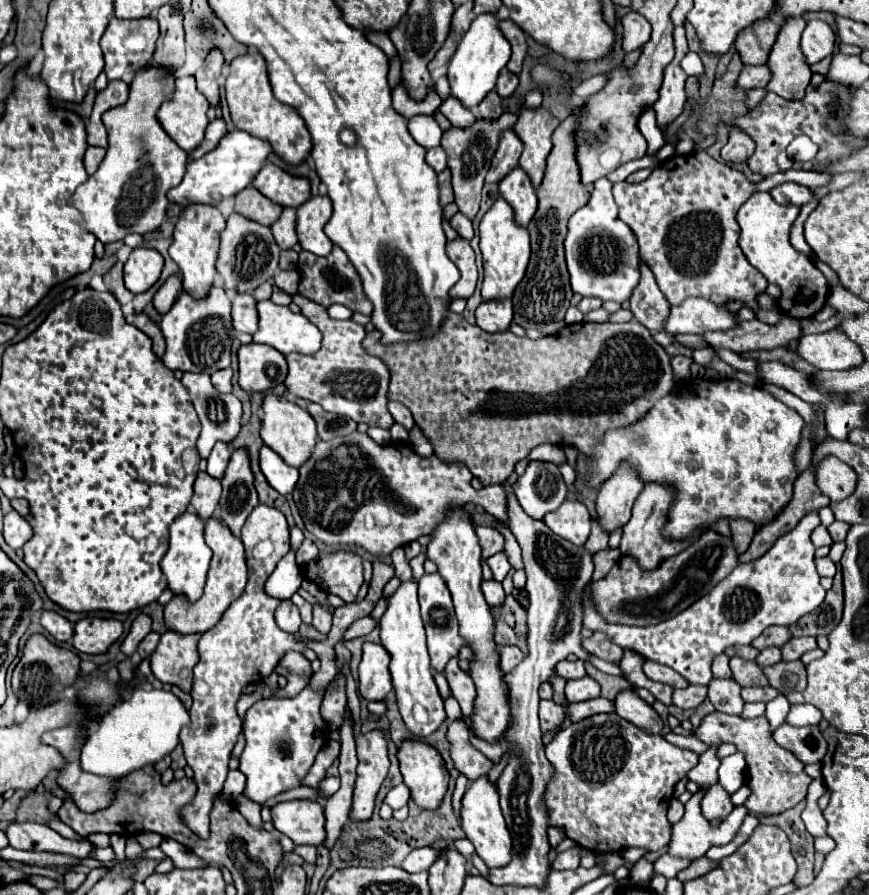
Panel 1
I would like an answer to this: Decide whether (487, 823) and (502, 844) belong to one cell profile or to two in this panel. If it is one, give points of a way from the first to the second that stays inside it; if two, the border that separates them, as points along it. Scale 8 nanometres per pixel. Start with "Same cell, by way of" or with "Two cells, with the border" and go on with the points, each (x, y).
Same cell, by way of (491, 834)

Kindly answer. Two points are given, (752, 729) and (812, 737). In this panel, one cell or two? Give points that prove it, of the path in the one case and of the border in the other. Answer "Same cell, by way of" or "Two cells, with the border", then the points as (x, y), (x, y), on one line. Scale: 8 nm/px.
Two cells, with the border (772, 733), (773, 741), (781, 749), (789, 750), (793, 757), (796, 757), (805, 765)

